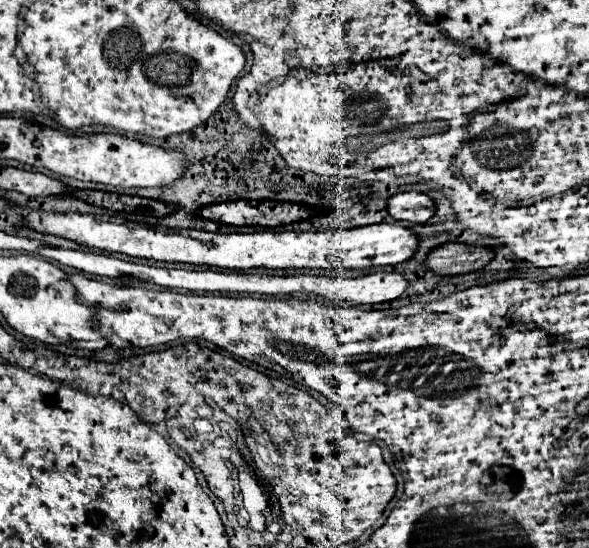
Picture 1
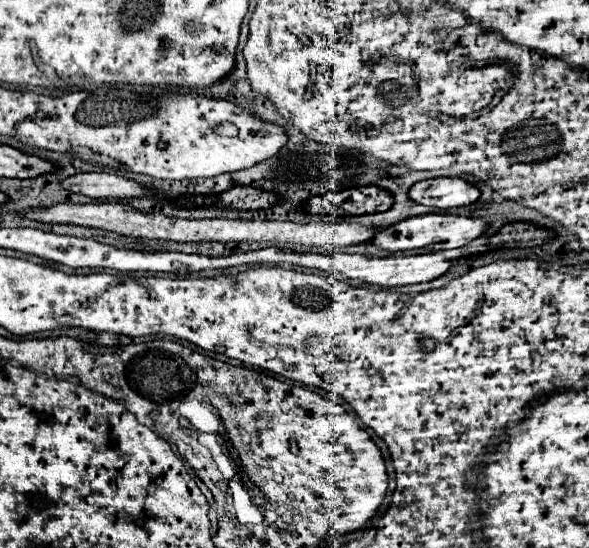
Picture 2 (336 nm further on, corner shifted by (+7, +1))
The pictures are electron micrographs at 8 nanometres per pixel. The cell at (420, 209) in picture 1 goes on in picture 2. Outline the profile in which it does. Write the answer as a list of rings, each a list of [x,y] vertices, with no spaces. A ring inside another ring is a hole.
[[[423,179],[409,189],[411,201],[437,209],[453,209],[471,205],[479,199],[479,189],[465,179]]]

